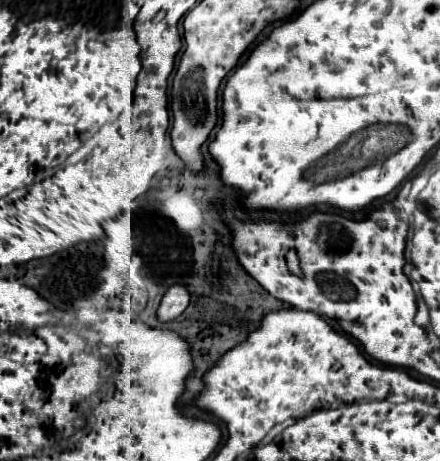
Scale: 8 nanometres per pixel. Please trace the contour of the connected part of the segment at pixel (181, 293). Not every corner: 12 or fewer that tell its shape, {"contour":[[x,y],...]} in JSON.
{"contour":[[180,282],[166,290],[158,308],[162,322],[176,320],[190,302]]}

